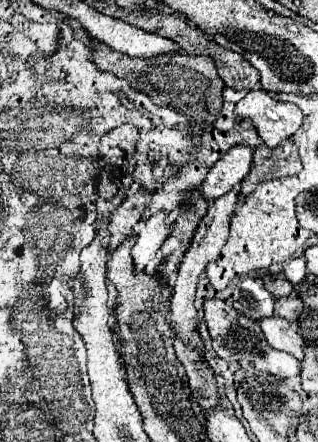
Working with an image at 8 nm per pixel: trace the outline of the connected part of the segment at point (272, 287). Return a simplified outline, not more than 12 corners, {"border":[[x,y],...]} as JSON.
{"border":[[284,274],[264,276],[264,286],[274,298],[284,298],[294,290]]}

